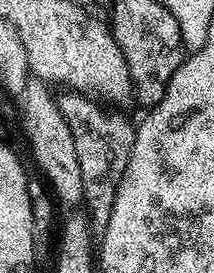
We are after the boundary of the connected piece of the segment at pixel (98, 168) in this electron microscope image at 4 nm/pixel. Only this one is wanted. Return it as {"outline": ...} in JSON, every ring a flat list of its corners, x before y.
{"outline":[[67,90,61,95,57,100,59,110,75,140,75,151,81,168,83,204,89,210,87,214,92,225,104,228,110,220,117,186,125,173,130,151,134,146,136,127,133,122,130,123,117,113,120,111,109,109,84,93]]}

